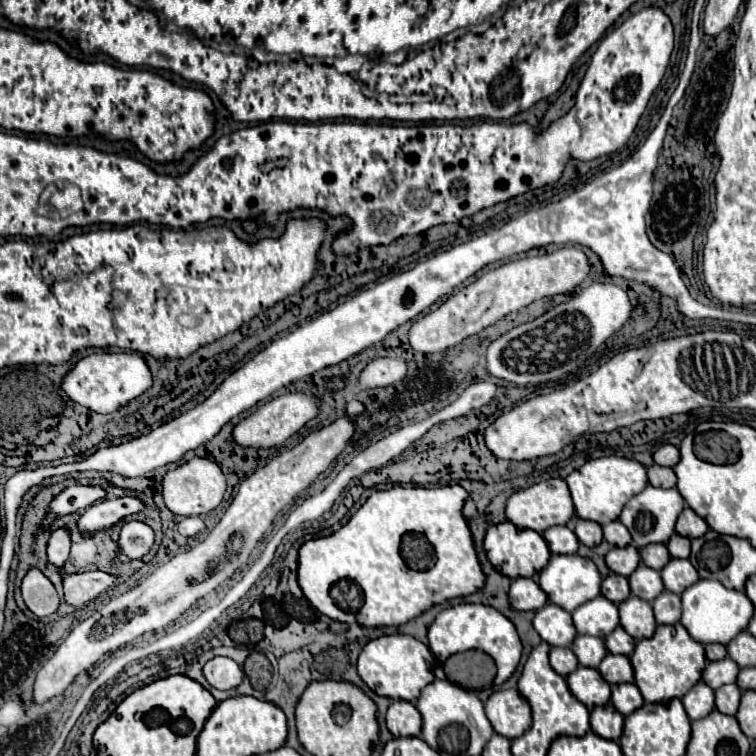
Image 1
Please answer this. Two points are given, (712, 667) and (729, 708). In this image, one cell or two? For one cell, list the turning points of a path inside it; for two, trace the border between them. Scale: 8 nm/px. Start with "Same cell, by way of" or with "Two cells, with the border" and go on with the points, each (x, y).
Two cells, with the border (714, 691), (716, 689), (719, 689), (721, 686), (736, 683)

